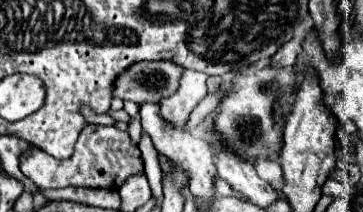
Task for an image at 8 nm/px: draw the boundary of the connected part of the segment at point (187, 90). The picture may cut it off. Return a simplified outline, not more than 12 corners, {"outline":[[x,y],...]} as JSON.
{"outline":[[186,70],[180,90],[160,102],[160,114],[184,128],[206,96],[204,72]]}

